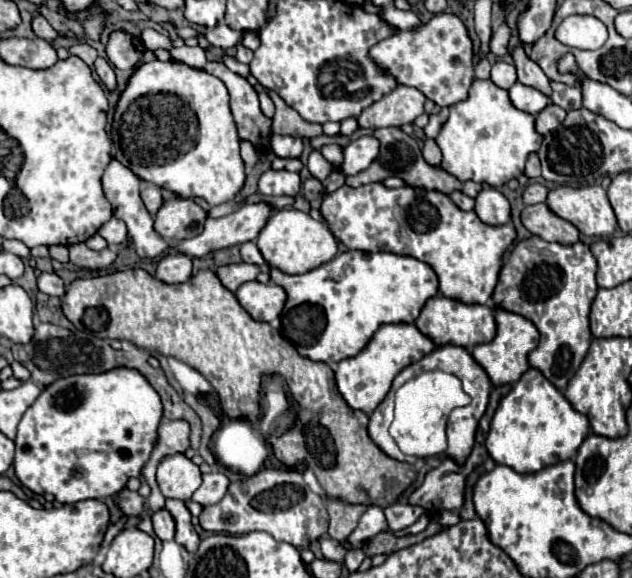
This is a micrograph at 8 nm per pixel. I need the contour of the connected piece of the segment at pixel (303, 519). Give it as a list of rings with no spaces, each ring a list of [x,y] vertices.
[[[263,469],[253,477],[235,481],[229,485],[227,495],[217,503],[203,509],[199,525],[209,533],[245,535],[253,531],[265,531],[277,541],[285,541],[293,547],[309,547],[321,539],[327,531],[329,517],[323,499],[313,493],[299,471],[293,469]]]

